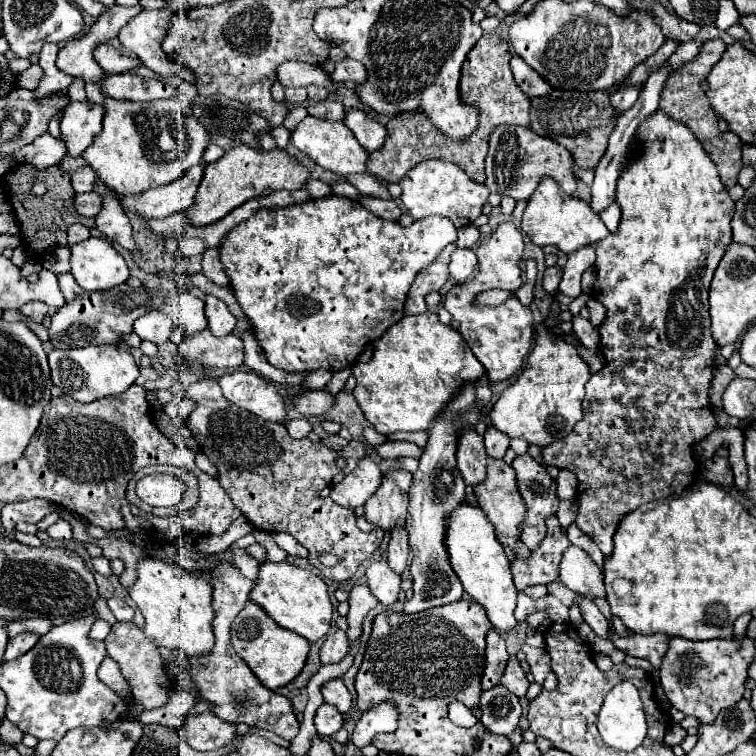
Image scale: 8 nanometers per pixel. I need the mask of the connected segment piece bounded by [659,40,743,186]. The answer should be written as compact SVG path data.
M707 40L703 44L701 52L695 56L695 60L685 62L683 66L671 70L669 78L665 80L665 86L661 90L659 110L665 112L671 120L677 120L677 122L689 126L691 132L697 136L697 140L707 150L709 158L715 162L721 182L725 186L735 186L737 184L737 174L743 168L743 162L741 162L741 146L743 144L741 144L739 136L733 136L733 132L719 132L717 116L711 112L711 108L707 108L707 96L705 96L705 92L701 88L701 84L705 82L705 78L711 72L711 68L719 62L723 50L725 50L725 42L723 40Z

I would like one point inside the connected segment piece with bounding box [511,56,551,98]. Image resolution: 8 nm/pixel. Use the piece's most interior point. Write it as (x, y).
(532, 85)

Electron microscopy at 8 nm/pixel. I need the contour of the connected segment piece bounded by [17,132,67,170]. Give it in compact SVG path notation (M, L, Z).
M45 132L43 136L39 136L37 140L33 140L33 144L27 144L25 148L21 148L17 152L17 162L29 162L33 166L37 166L39 170L59 164L61 158L65 156L65 144L51 138L49 132Z

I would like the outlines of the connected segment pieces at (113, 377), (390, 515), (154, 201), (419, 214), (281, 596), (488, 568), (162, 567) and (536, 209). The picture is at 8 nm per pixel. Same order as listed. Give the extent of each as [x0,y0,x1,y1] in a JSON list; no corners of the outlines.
[[49,346,139,402],[365,470,411,530],[121,162,205,218],[399,160,489,228],[249,562,331,642],[447,502,519,632],[129,558,213,656],[521,176,609,254]]

